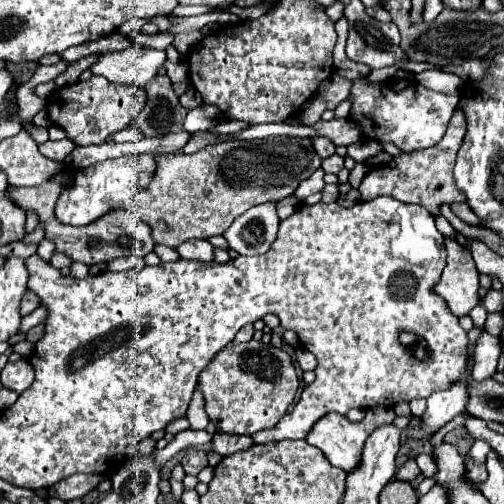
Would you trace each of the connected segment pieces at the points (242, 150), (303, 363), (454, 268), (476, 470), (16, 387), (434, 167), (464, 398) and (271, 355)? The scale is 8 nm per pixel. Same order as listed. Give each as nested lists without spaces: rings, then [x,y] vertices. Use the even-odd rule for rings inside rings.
[[[289,136],[233,140],[195,154],[163,154],[157,160],[159,166],[151,186],[135,198],[135,212],[151,226],[153,242],[171,248],[189,238],[223,234],[249,206],[291,196],[299,182],[321,166],[311,140]]]
[[[297,348],[295,354],[297,354],[297,362],[299,362],[301,370],[315,370],[317,360],[315,360],[315,356],[311,352],[307,352],[305,348]]]
[[[445,238],[447,266],[435,290],[445,298],[451,312],[457,316],[469,314],[479,302],[479,272],[469,248],[463,248],[455,238]]]
[[[465,458],[465,462],[467,462],[467,474],[471,474],[471,482],[477,484],[477,482],[487,480],[487,468],[485,468],[485,464],[475,464],[469,458]]]
[[[21,358],[17,362],[9,362],[1,370],[1,384],[7,390],[21,394],[31,386],[31,382],[33,382],[33,366],[29,364],[29,360]]]
[[[457,106],[449,122],[445,138],[437,146],[431,146],[427,150],[417,150],[415,154],[401,154],[393,162],[385,164],[383,168],[377,168],[375,176],[373,172],[365,174],[359,186],[361,200],[373,200],[375,196],[393,196],[407,204],[419,204],[427,208],[433,216],[439,214],[441,204],[463,202],[463,194],[459,194],[455,180],[453,180],[453,165],[456,162],[459,146],[465,138],[465,132],[467,132],[467,118],[465,118],[463,108]]]
[[[461,380],[445,390],[437,390],[427,398],[427,412],[421,416],[423,426],[419,430],[407,430],[409,438],[425,438],[453,420],[467,408],[469,402],[469,382]]]
[[[229,342],[199,374],[199,390],[205,398],[205,412],[219,432],[255,434],[275,428],[287,414],[295,392],[297,374],[287,352],[263,342]]]

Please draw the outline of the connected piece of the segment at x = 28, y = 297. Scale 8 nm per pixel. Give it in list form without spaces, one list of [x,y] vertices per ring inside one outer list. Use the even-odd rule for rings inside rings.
[[[27,290],[27,292],[23,294],[23,300],[21,300],[21,314],[25,316],[25,314],[33,312],[37,306],[39,306],[39,298],[37,298],[31,290]]]

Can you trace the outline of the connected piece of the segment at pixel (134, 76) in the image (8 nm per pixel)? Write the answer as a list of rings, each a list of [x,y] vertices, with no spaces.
[[[129,48],[121,52],[103,54],[91,66],[91,72],[105,76],[109,82],[129,84],[129,86],[137,86],[145,90],[147,84],[153,82],[153,78],[165,66],[165,60],[167,58],[163,50]]]

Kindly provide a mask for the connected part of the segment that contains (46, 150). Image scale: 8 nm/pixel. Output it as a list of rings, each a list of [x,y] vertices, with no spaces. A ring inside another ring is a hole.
[[[63,138],[63,140],[57,140],[57,142],[43,142],[39,144],[39,152],[47,158],[57,158],[57,160],[65,160],[71,150],[75,148],[75,142],[71,142],[69,138]]]

